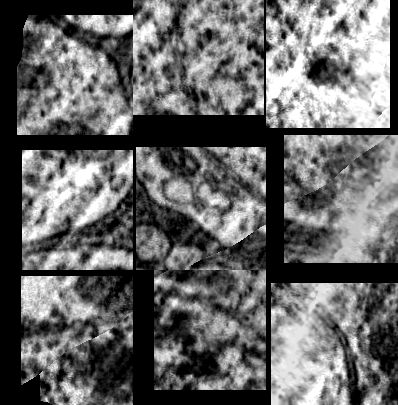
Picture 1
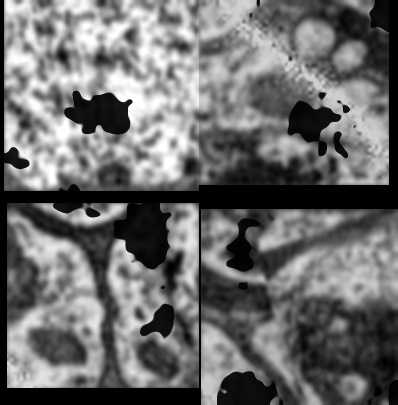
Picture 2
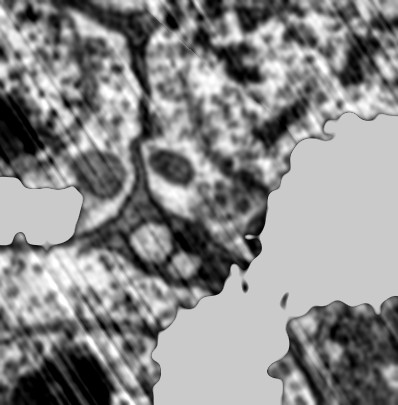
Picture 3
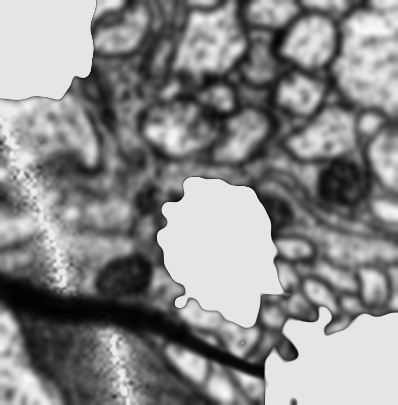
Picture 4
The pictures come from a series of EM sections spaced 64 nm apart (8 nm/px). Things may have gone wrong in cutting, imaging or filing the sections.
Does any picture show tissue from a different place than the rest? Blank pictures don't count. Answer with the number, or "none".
4

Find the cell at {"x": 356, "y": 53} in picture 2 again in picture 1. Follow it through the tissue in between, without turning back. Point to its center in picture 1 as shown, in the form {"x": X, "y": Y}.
{"x": 184, "y": 260}

